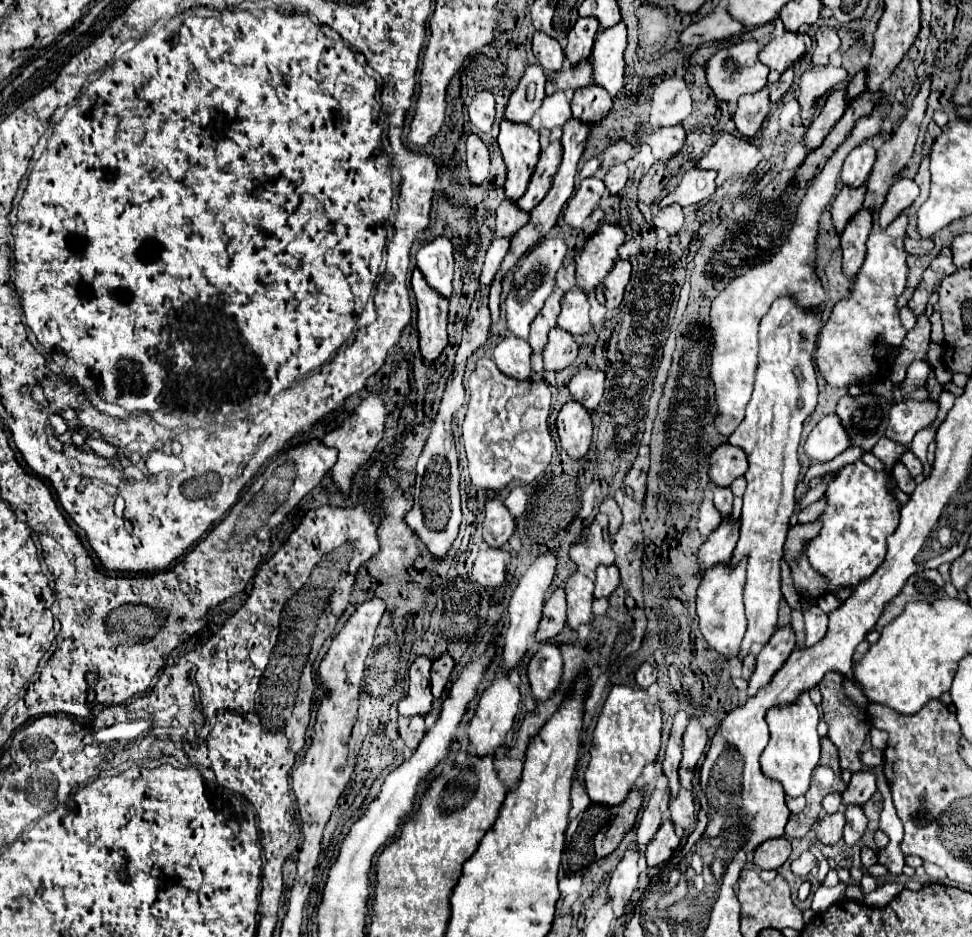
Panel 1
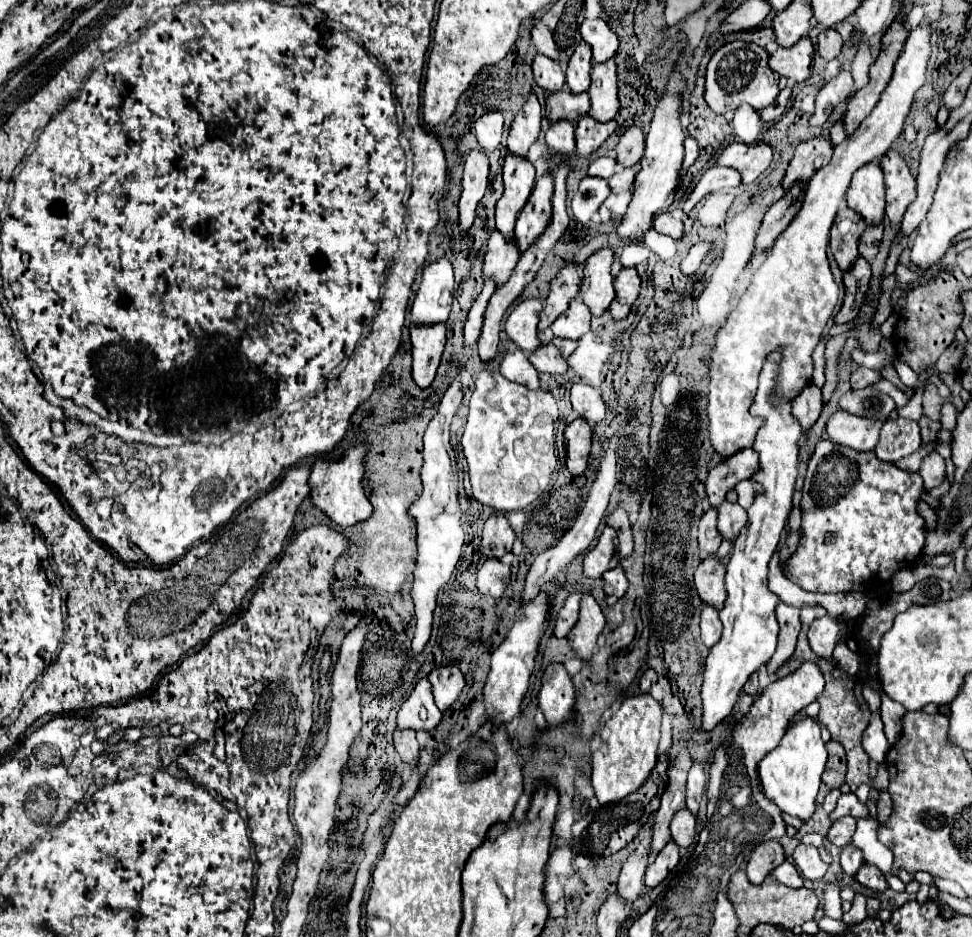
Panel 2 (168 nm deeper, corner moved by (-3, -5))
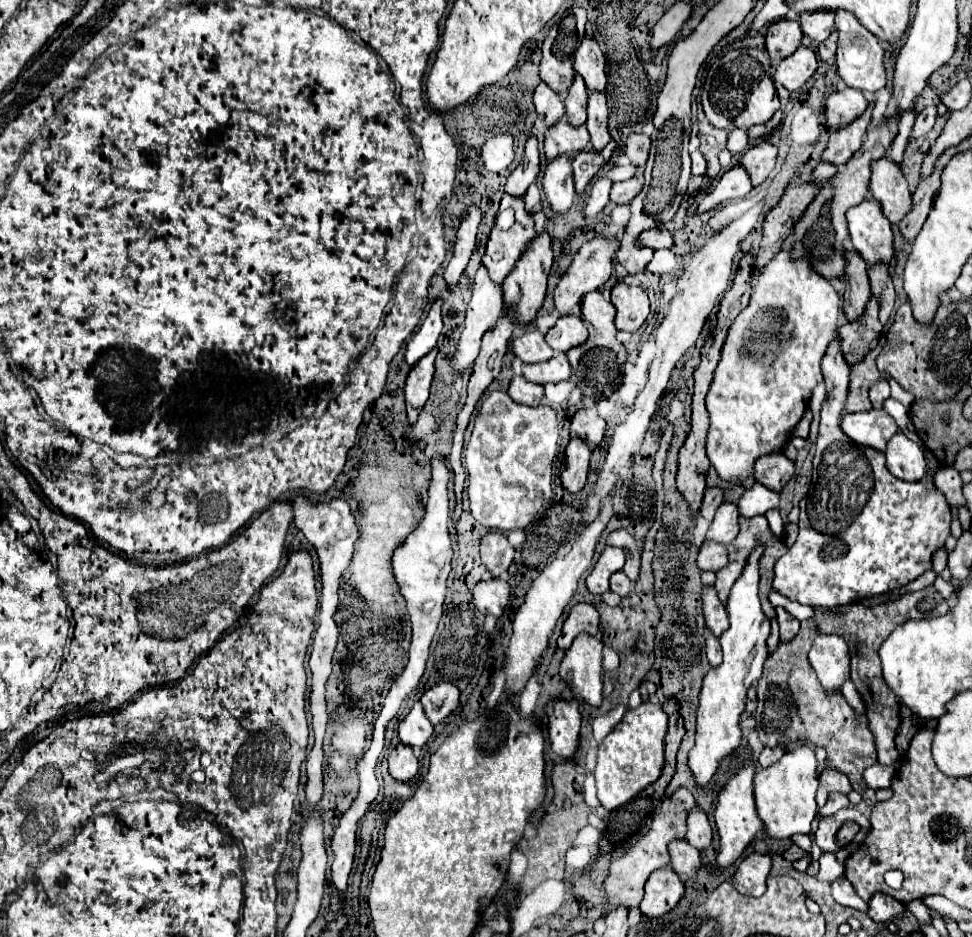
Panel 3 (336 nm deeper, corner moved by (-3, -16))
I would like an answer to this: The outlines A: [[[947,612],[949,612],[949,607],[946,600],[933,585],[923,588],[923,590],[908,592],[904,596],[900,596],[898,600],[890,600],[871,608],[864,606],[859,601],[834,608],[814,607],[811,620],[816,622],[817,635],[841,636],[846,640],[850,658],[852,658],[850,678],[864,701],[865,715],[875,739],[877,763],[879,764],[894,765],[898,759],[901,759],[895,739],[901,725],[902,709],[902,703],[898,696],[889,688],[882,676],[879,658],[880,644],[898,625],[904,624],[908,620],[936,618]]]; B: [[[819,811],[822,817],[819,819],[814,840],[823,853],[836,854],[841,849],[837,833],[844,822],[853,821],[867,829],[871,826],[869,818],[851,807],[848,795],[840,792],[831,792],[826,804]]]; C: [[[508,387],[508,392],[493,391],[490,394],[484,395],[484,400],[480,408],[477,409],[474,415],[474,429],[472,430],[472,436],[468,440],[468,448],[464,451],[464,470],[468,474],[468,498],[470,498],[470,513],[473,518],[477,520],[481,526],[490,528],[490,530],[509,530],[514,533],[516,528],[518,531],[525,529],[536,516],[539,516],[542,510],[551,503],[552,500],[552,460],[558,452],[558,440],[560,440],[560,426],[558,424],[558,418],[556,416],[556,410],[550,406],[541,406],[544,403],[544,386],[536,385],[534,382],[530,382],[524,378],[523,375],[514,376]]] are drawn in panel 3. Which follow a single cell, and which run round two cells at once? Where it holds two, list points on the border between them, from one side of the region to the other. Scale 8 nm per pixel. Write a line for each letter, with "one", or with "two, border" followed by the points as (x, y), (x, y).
A: one
B: two, border (850, 806), (843, 807), (822, 817)
C: two, border (507, 392), (519, 403), (540, 406)

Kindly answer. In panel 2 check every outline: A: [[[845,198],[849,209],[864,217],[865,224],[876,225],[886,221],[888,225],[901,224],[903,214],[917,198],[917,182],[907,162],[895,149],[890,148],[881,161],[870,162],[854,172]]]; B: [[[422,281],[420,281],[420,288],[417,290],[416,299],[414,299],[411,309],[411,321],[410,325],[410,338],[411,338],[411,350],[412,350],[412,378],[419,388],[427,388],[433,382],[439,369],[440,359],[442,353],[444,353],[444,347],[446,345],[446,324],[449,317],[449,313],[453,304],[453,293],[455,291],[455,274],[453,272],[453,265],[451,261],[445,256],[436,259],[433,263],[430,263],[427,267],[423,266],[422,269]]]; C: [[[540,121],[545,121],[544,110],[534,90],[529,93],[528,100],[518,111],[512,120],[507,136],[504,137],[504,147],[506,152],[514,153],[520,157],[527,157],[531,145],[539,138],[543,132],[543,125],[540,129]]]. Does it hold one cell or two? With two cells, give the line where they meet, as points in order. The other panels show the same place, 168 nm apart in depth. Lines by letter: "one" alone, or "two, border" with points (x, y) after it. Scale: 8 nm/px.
A: two, border (878, 161), (884, 184), (884, 217), (886, 220)
B: two, border (412, 324), (428, 324), (444, 324)
C: one

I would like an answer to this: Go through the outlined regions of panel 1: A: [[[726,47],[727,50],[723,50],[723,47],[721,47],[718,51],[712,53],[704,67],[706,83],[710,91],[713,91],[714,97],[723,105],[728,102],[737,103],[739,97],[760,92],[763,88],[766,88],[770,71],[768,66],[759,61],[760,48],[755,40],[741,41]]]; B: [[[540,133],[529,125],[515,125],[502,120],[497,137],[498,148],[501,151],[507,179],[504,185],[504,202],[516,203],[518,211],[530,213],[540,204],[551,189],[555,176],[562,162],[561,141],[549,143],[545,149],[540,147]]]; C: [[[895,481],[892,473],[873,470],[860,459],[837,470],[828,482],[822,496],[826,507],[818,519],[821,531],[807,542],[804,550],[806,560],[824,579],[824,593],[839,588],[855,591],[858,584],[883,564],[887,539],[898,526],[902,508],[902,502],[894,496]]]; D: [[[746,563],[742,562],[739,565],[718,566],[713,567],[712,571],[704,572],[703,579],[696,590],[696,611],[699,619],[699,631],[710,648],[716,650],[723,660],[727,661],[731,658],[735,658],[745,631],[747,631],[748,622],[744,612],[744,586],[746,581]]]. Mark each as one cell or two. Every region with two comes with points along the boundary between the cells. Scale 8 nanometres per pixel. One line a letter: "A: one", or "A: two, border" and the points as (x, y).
A: one
B: two, border (542, 149), (526, 189), (516, 202)
C: one
D: one

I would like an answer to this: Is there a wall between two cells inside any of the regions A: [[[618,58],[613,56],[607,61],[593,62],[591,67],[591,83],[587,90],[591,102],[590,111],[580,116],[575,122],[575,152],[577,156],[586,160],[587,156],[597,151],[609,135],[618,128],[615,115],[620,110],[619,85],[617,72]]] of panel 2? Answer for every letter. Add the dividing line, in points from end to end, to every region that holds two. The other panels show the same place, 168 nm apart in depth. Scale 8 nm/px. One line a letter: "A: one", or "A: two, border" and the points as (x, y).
A: two, border (589, 111), (600, 121), (614, 119)

